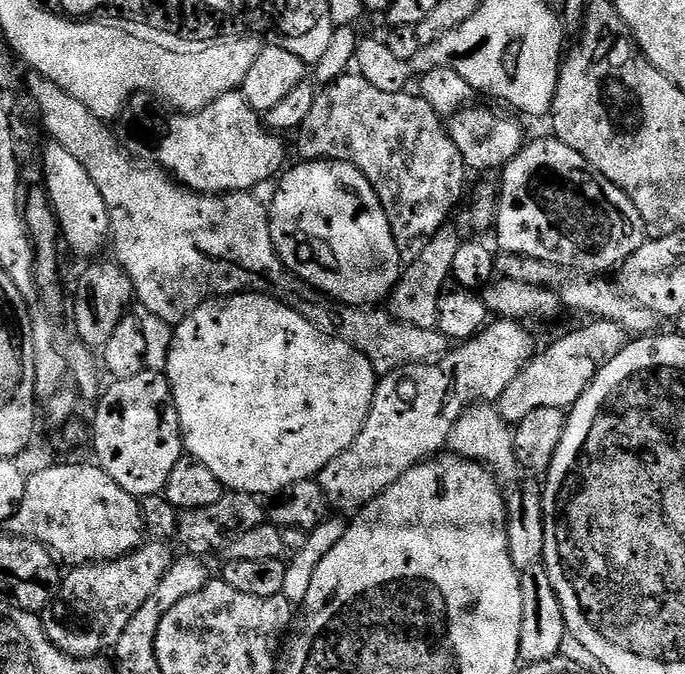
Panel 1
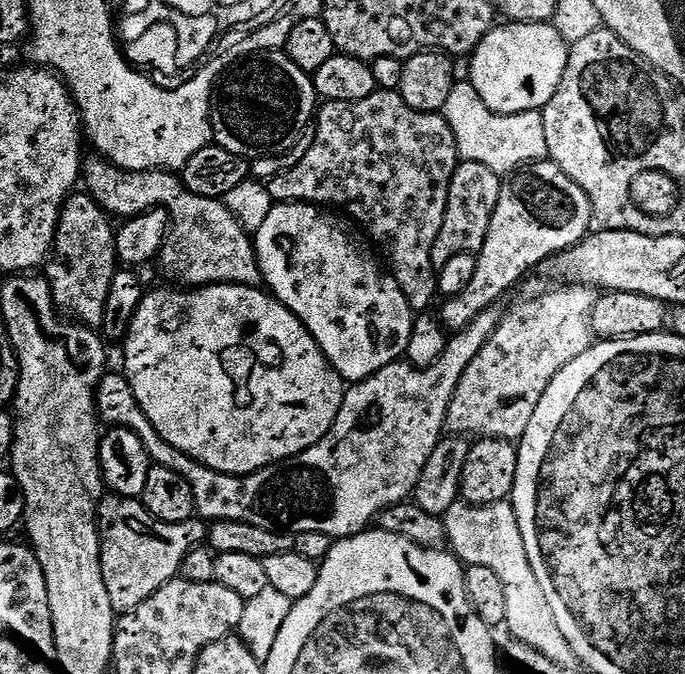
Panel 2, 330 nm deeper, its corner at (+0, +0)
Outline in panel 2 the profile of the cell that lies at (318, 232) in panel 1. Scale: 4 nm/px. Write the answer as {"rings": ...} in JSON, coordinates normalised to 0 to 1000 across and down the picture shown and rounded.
{"rings":[[[399,301],[394,318],[388,322],[388,329],[382,329],[382,341],[377,341],[371,347],[374,387],[380,392],[380,408],[384,420],[388,423],[390,432],[401,439],[410,451],[419,454],[420,458],[442,478],[450,494],[458,501],[458,507],[464,507],[464,513],[470,519],[473,530],[485,539],[488,550],[505,567],[537,564],[547,552],[558,549],[564,543],[580,539],[580,536],[594,524],[596,509],[600,504],[604,464],[599,448],[593,448],[593,436],[581,424],[578,411],[572,408],[571,402],[564,401],[562,393],[559,398],[559,395],[543,381],[542,372],[533,371],[528,380],[523,380],[523,377],[517,374],[515,365],[515,368],[505,368],[505,383],[502,383],[502,377],[485,377],[485,374],[493,374],[493,368],[485,368],[485,362],[482,362],[482,368],[479,368],[479,356],[485,356],[482,344],[485,344],[485,341],[479,338],[479,332],[470,332],[470,329],[461,326],[458,312],[455,315],[447,312],[445,301]]]}

